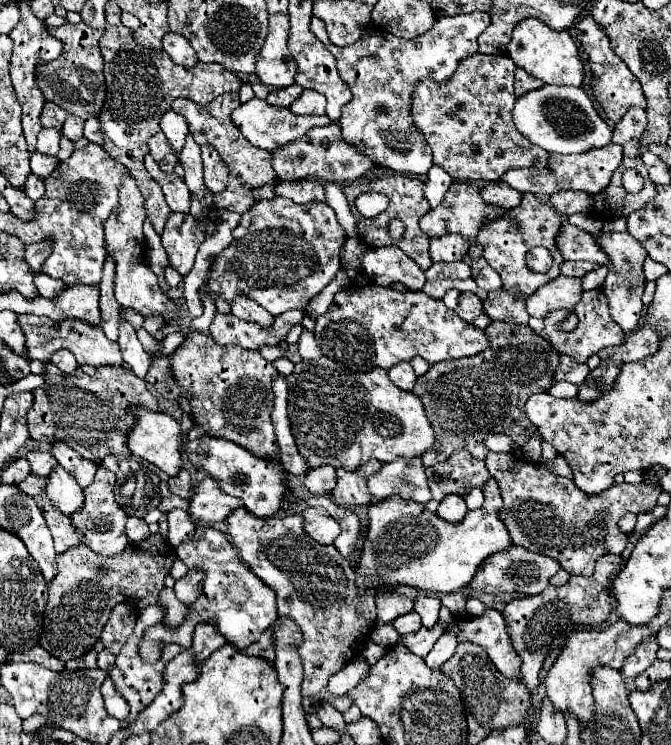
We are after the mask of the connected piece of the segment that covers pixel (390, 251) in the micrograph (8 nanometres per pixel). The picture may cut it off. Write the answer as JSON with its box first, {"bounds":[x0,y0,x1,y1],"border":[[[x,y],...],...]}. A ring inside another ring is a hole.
{"bounds":[361,241,425,291],"border":[[[397,241],[381,249],[369,249],[361,259],[363,271],[377,285],[403,283],[409,291],[419,291],[425,285],[425,273],[396,245]]]}

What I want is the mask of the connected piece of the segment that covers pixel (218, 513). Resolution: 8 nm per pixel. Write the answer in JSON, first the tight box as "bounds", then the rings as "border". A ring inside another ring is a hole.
{"bounds":[189,477,243,523],"border":[[[205,477],[203,481],[195,483],[193,487],[193,497],[191,497],[191,507],[189,515],[193,521],[203,521],[203,523],[215,523],[223,521],[233,513],[233,509],[243,507],[239,497],[229,497],[213,477]]]}

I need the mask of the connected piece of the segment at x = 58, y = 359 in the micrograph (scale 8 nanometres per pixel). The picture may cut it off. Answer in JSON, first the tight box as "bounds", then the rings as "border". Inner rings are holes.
{"bounds":[49,349,79,373],"border":[[[59,349],[57,353],[53,353],[53,357],[51,357],[49,363],[53,363],[55,367],[59,367],[63,373],[75,373],[77,367],[79,367],[79,363],[75,361],[73,353],[69,353],[69,349]]]}

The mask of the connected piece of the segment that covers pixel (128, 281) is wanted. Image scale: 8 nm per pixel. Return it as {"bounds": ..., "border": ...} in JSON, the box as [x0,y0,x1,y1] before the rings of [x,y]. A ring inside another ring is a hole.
{"bounds":[105,175,179,321],"border":[[[131,175],[125,177],[119,205],[113,209],[105,223],[105,247],[107,253],[117,261],[117,273],[115,273],[115,299],[121,307],[131,307],[139,311],[143,317],[149,315],[161,315],[165,321],[171,319],[179,303],[167,295],[163,295],[163,289],[159,289],[159,279],[153,275],[151,267],[146,259],[144,247],[143,221],[145,221],[145,209],[143,209],[143,195],[135,185],[135,179]]]}

